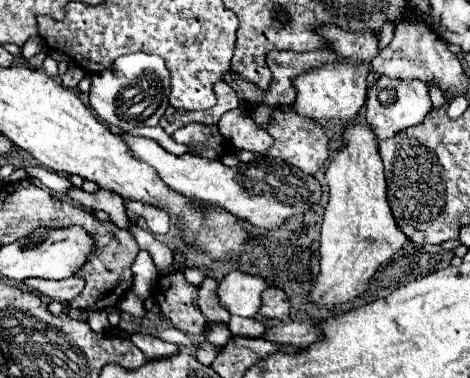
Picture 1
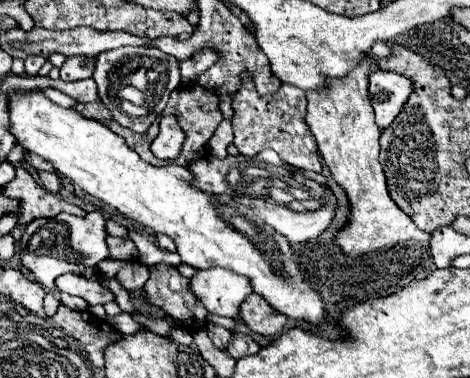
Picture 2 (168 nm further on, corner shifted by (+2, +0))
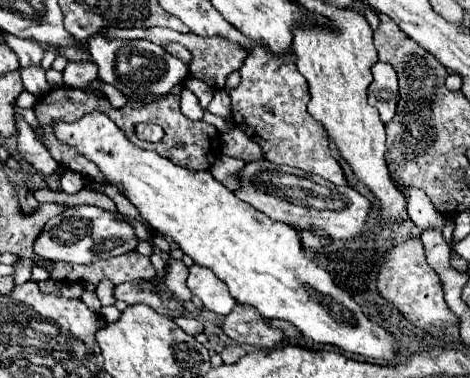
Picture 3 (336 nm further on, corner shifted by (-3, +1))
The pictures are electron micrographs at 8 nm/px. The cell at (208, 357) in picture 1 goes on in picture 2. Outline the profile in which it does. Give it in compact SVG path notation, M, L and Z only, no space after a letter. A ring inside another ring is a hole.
M236 334L236 338L228 344L228 352L234 358L242 358L246 354L256 354L258 350L260 350L260 346L250 336L244 336L244 334Z

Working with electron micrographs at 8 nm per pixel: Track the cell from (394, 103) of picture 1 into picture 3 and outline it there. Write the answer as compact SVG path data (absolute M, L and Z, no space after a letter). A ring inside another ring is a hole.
M375 63L371 71L373 83L369 85L369 105L377 107L383 123L389 123L399 101L397 73L393 71L393 67L389 67L389 63Z

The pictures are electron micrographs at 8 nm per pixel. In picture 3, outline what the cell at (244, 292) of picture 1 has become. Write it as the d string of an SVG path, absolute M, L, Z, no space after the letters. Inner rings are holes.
M199 265L189 267L187 287L191 289L193 295L197 295L203 301L203 305L209 311L213 311L217 315L227 315L237 303L229 295L229 287L225 287L225 283L221 283L221 279L217 279L217 275L213 275L213 271L199 267Z

